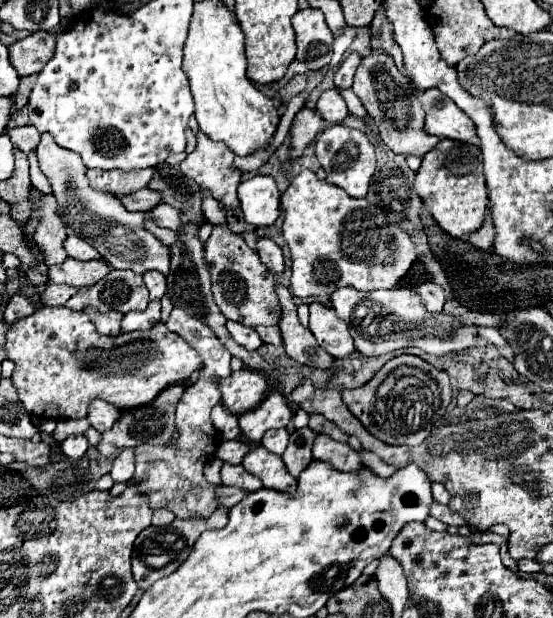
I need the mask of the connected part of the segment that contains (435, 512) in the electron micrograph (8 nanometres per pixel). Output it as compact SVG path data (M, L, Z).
M434 502L434 504L432 504L430 514L432 514L436 520L444 522L444 524L454 524L454 526L466 524L466 522L464 522L464 520L460 520L460 516L458 516L458 514L454 514L448 506L442 506L442 504L438 504L438 502Z

